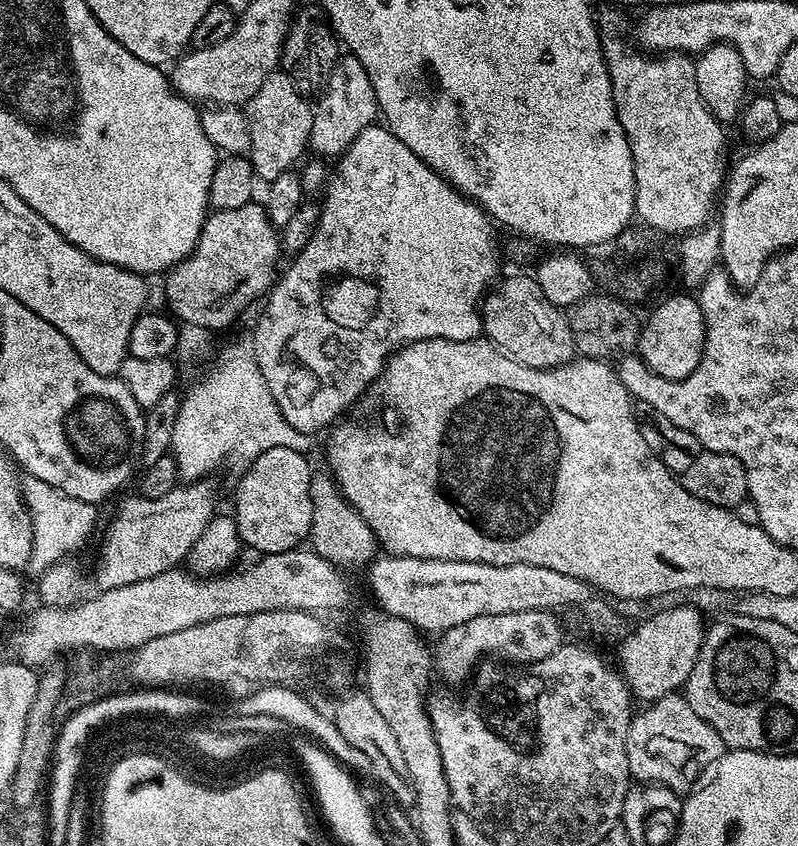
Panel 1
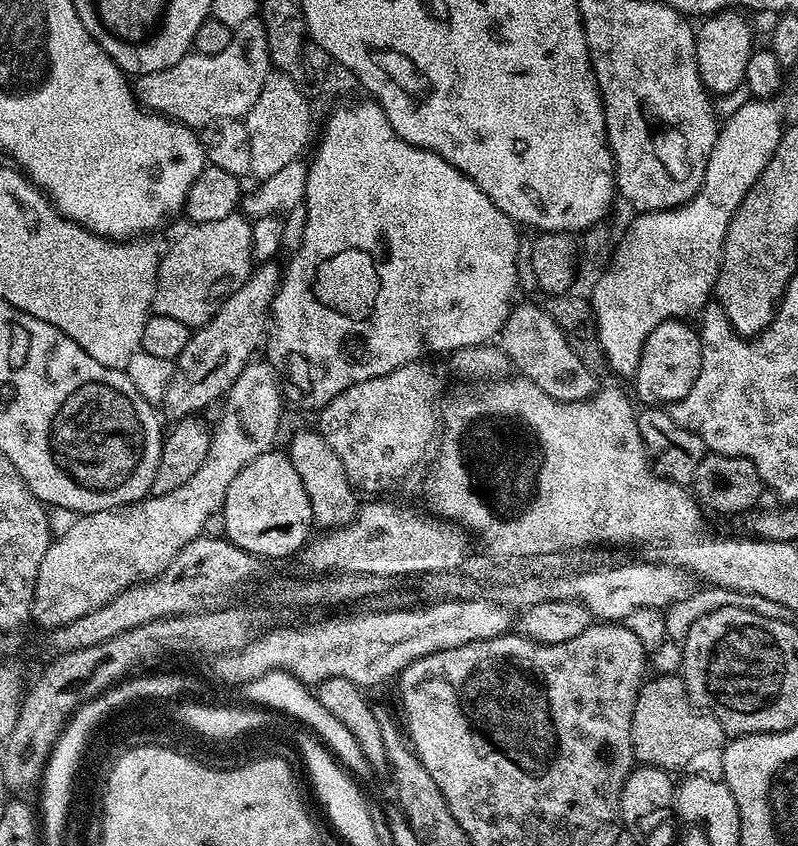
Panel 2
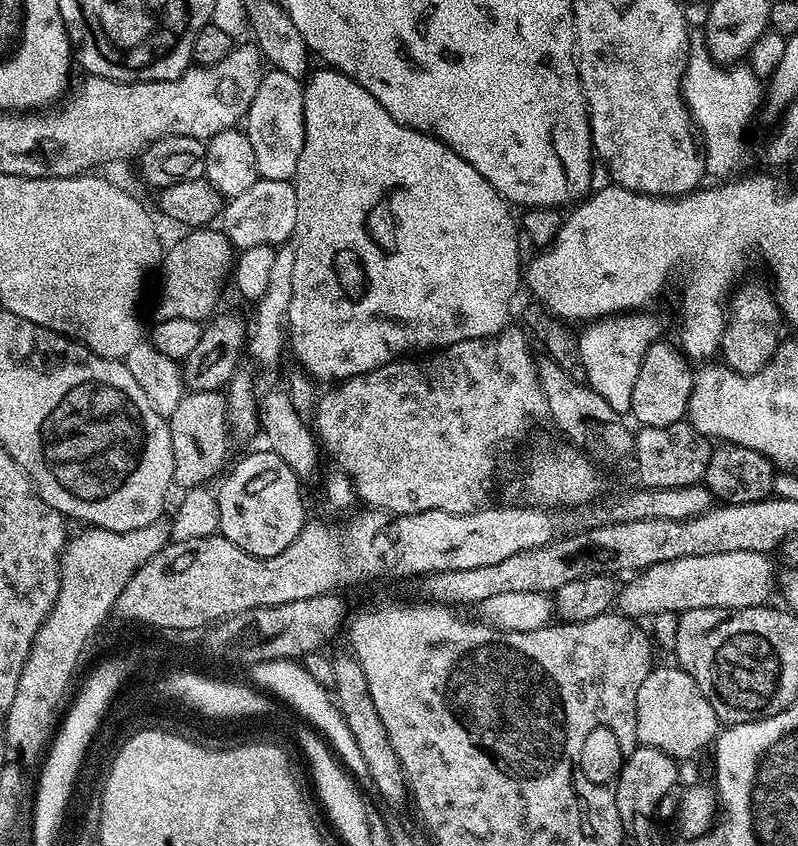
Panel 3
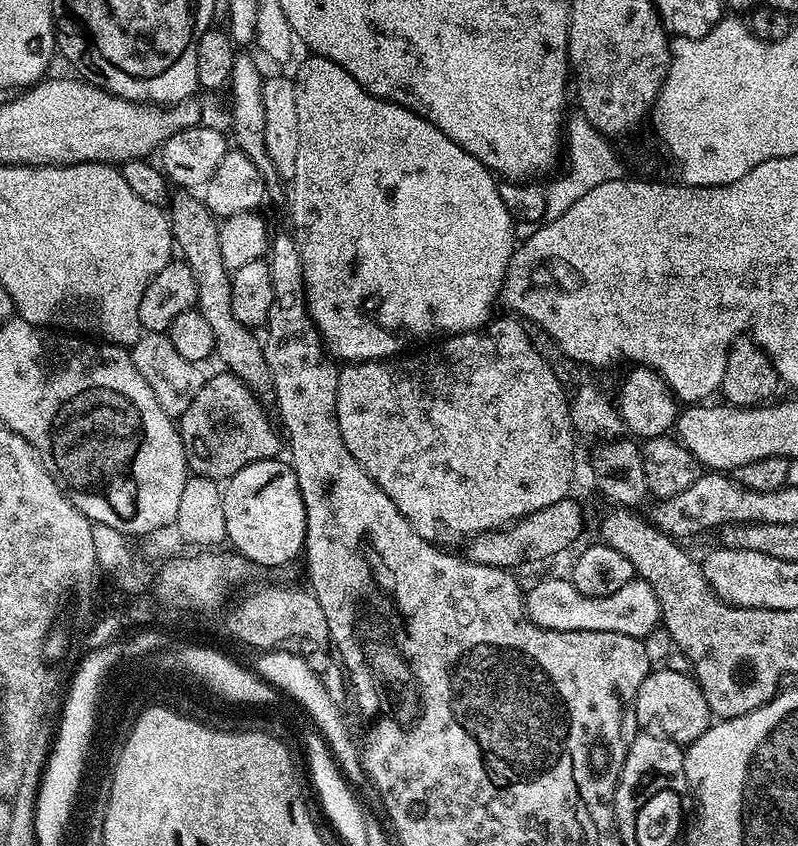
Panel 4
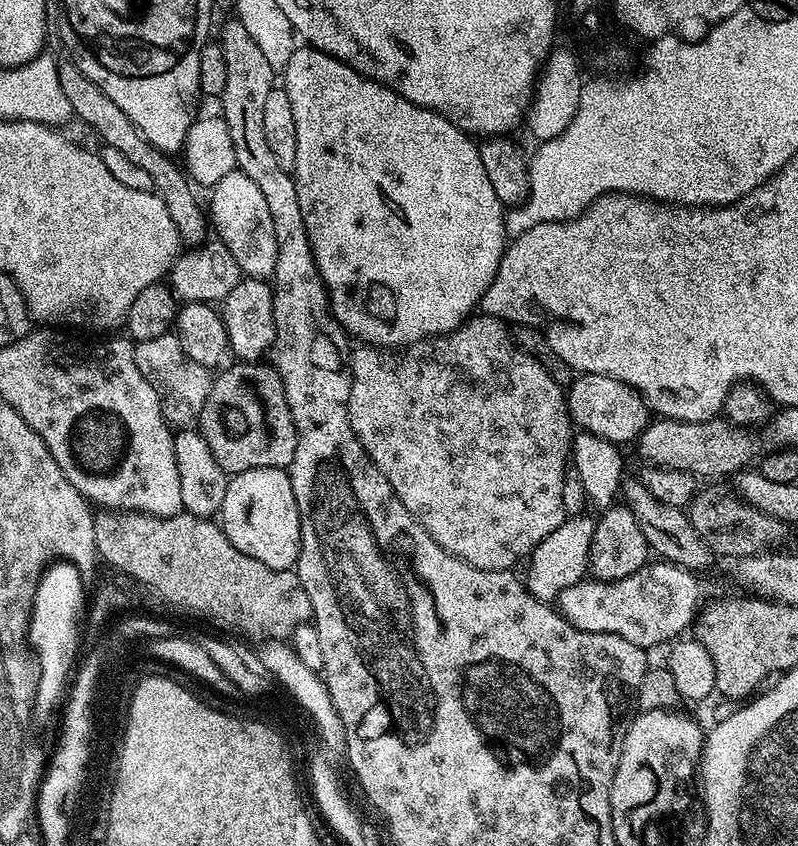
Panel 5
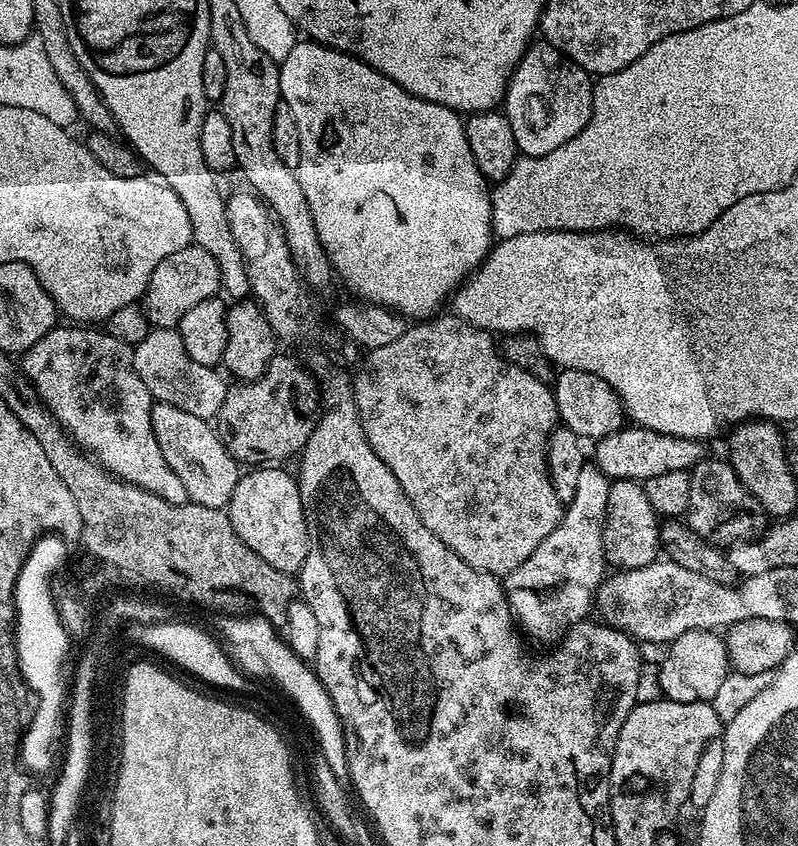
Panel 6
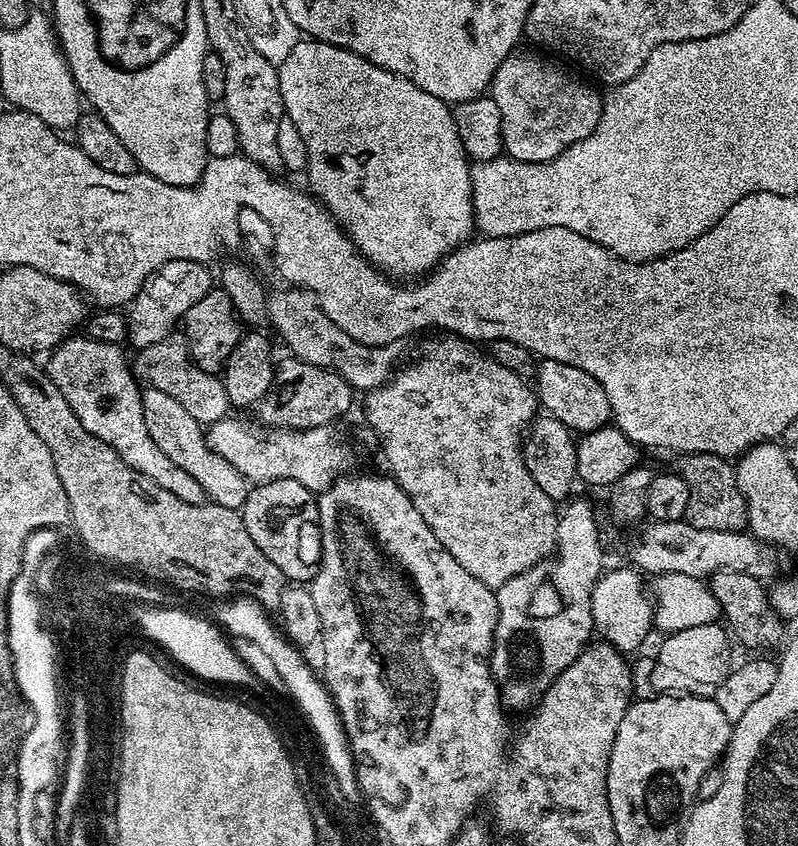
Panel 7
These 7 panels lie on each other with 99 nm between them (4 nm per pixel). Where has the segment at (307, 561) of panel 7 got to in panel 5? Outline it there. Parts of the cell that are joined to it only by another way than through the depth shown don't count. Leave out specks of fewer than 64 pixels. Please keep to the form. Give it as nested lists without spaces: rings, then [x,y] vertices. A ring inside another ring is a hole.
[[[283,468],[235,473],[226,486],[218,523],[226,538],[230,538],[242,554],[250,554],[250,558],[258,558],[258,562],[266,562],[266,566],[291,569],[300,557],[298,502],[294,502],[294,486]]]

